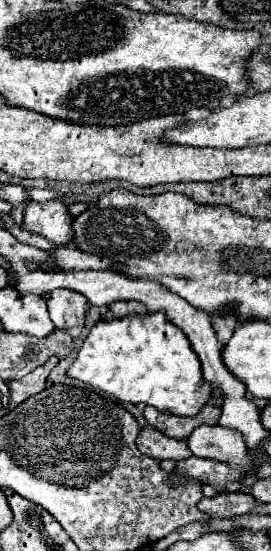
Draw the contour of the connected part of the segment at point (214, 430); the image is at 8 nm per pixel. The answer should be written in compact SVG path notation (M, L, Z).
M219 425L197 427L187 443L195 457L215 459L233 469L243 469L245 473L247 469L253 469L253 457L249 455L247 445L241 441L241 435L233 433L233 429L221 429Z

